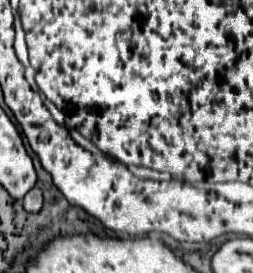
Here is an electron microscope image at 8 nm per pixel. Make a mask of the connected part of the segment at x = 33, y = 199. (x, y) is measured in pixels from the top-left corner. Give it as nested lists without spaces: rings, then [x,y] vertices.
[[[35,187],[33,191],[29,191],[29,193],[25,195],[25,199],[23,199],[23,207],[25,207],[27,211],[37,213],[37,211],[41,209],[41,205],[43,205],[43,193],[41,193],[39,187]]]

